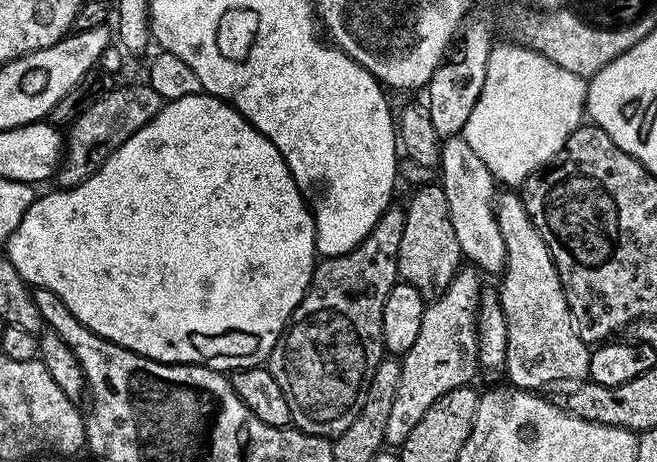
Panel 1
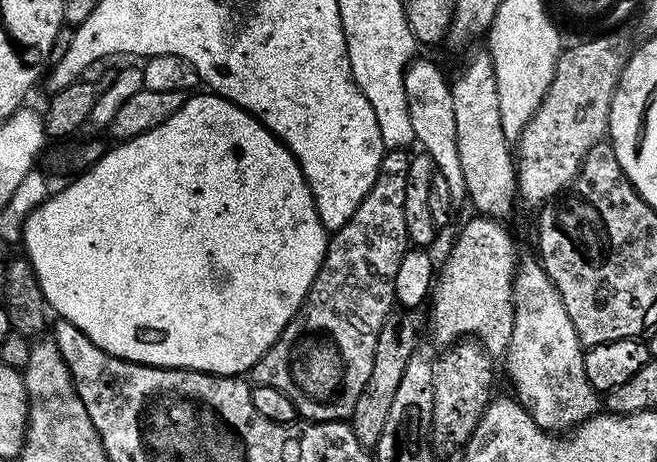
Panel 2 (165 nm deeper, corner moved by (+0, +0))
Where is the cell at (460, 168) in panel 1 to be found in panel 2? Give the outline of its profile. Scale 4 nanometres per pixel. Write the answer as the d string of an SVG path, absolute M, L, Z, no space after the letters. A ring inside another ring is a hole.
M413 59L404 72L404 89L406 90L406 102L410 122L414 126L416 135L415 143L421 144L423 151L432 157L435 171L442 173L450 186L450 198L456 202L463 201L468 195L466 182L462 178L462 161L458 158L458 129L454 127L454 98L452 97L452 85L449 77L444 77L444 72L432 60Z

